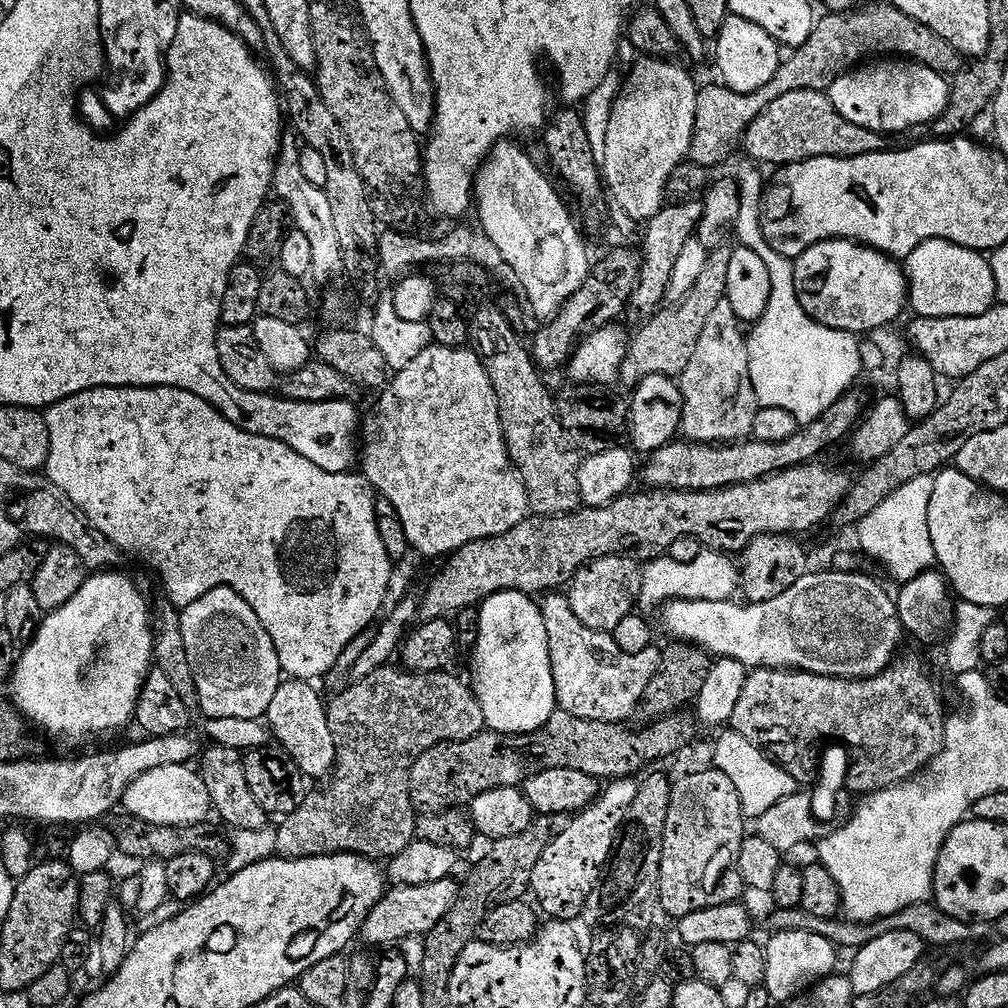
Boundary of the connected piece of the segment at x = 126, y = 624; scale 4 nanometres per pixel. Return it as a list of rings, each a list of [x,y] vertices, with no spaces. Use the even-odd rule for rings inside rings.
[[[104,570],[99,574],[89,575],[84,581],[82,590],[78,590],[78,594],[74,594],[74,598],[70,598],[70,602],[66,602],[66,606],[45,615],[36,635],[27,641],[25,648],[28,649],[25,652],[23,649],[19,653],[15,671],[10,679],[10,687],[12,686],[11,703],[25,721],[31,722],[33,725],[36,723],[46,735],[57,736],[60,740],[88,740],[91,736],[104,736],[107,732],[116,732],[119,728],[126,727],[128,723],[133,723],[136,708],[139,706],[140,695],[143,694],[144,685],[148,681],[148,673],[154,667],[153,652],[155,646],[154,612],[150,604],[148,608],[148,600],[144,597],[143,590],[130,577],[123,576],[120,570]]]

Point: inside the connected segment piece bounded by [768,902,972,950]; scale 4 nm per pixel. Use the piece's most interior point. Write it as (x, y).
(934, 926)

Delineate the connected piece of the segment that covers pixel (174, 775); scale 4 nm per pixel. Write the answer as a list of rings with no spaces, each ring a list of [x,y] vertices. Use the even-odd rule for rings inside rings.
[[[179,764],[178,766],[160,766],[142,774],[128,789],[122,801],[122,808],[127,815],[146,822],[148,825],[170,826],[171,828],[195,828],[205,823],[204,819],[213,815],[214,809],[210,790],[195,767]]]

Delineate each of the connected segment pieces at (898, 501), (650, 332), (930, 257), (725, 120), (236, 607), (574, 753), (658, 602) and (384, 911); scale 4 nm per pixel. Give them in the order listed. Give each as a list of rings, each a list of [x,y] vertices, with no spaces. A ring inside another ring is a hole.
[[[932,476],[914,478],[914,482],[906,482],[874,514],[870,514],[858,526],[860,532],[859,551],[873,556],[880,564],[888,567],[888,572],[901,585],[910,583],[924,572],[933,571],[937,567],[934,554],[934,542],[930,538],[930,494],[934,494],[934,479]]]
[[[725,246],[717,248],[709,255],[706,266],[702,270],[698,282],[694,282],[694,290],[686,294],[686,298],[679,304],[667,310],[661,310],[651,317],[640,328],[640,333],[631,337],[628,353],[620,367],[621,385],[625,384],[628,390],[635,389],[637,385],[651,375],[664,375],[673,378],[682,376],[694,350],[697,349],[698,338],[705,329],[710,314],[717,309],[718,302],[727,297],[726,273],[730,270],[730,254],[732,248]]]
[[[931,240],[922,242],[914,249],[902,264],[904,275],[908,278],[908,304],[920,318],[954,318],[955,316],[977,316],[986,314],[997,303],[996,279],[992,274],[989,257],[952,244],[949,240]]]
[[[891,2],[876,4],[873,8],[866,8],[862,12],[856,11],[850,10],[845,14],[824,14],[828,16],[821,15],[812,28],[810,38],[806,38],[804,45],[795,49],[789,55],[792,56],[789,60],[787,57],[781,63],[780,69],[776,71],[770,82],[766,82],[766,86],[762,86],[750,94],[743,96],[742,93],[735,92],[733,88],[721,86],[719,83],[712,84],[709,88],[701,87],[696,94],[696,125],[692,135],[692,145],[688,151],[688,160],[691,163],[696,163],[700,168],[712,168],[715,164],[722,163],[735,148],[737,151],[750,122],[754,122],[754,118],[758,118],[758,114],[762,114],[762,110],[766,110],[770,106],[770,102],[778,102],[778,98],[782,98],[782,94],[790,94],[794,90],[809,88],[815,92],[827,93],[830,85],[838,77],[851,72],[853,68],[861,67],[873,58],[903,58],[905,61],[920,64],[924,68],[932,68],[935,72],[944,74],[948,74],[948,71],[951,73],[961,67],[962,57],[959,52],[953,50],[945,40],[938,38],[938,34],[934,34],[934,30],[930,30],[919,24],[914,18],[902,14],[902,10],[898,10]]]
[[[219,588],[210,594],[198,598],[198,602],[190,602],[180,612],[182,638],[186,642],[186,654],[190,658],[192,673],[196,679],[196,689],[200,699],[199,711],[205,712],[208,720],[214,718],[250,718],[260,720],[267,717],[270,702],[274,702],[274,694],[278,694],[282,683],[278,650],[258,614],[232,588]]]
[[[558,710],[546,726],[525,736],[507,736],[485,730],[469,740],[439,744],[426,750],[426,754],[414,762],[410,774],[412,805],[421,813],[460,810],[471,805],[478,794],[486,794],[486,790],[520,788],[530,778],[546,770],[578,770],[595,776],[601,782],[632,778],[645,771],[644,764],[664,760],[682,751],[684,744],[691,742],[697,725],[691,715],[683,716],[677,714],[657,720],[645,727],[644,733],[639,736],[624,728],[628,726],[623,723],[583,720]]]
[[[702,550],[693,563],[678,563],[672,557],[663,556],[647,561],[642,568],[639,609],[646,614],[663,607],[673,600],[729,600],[739,589],[739,569],[727,555],[714,550]]]
[[[449,878],[442,882],[430,882],[426,886],[392,886],[370,910],[362,929],[363,939],[372,944],[388,944],[384,946],[400,946],[403,940],[411,936],[427,937],[436,926],[442,924],[450,914],[450,910],[460,899],[461,885]]]

